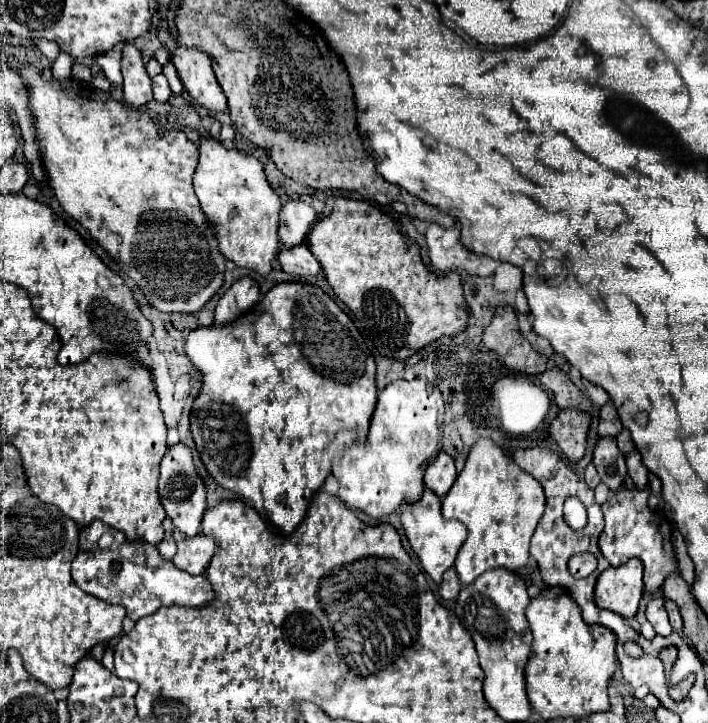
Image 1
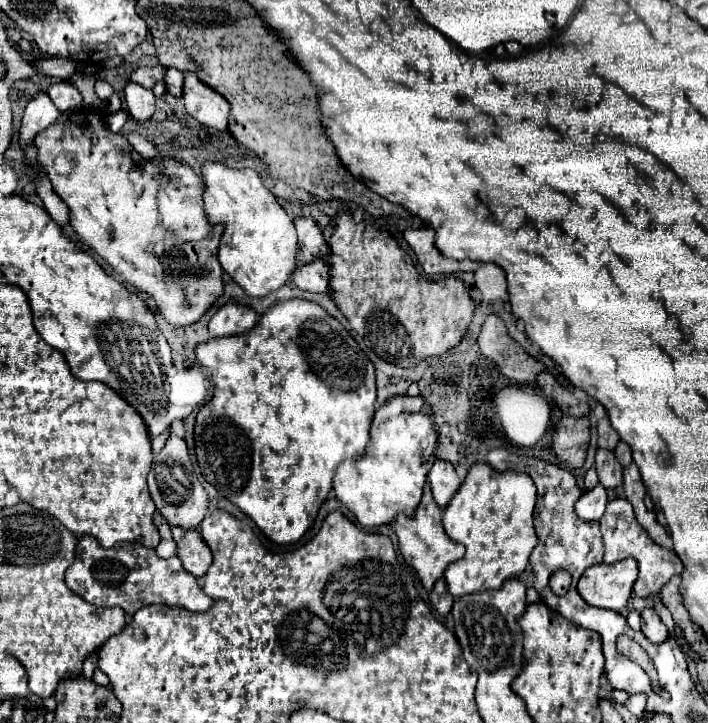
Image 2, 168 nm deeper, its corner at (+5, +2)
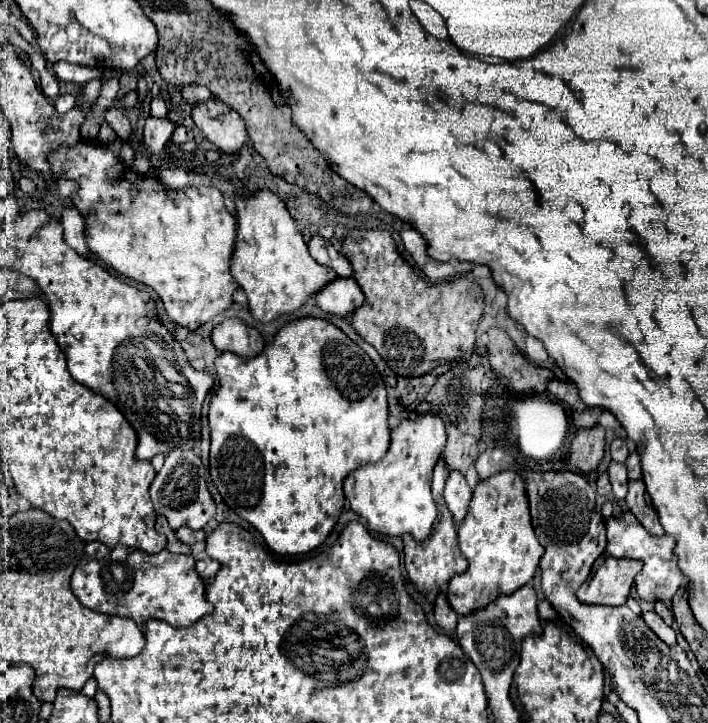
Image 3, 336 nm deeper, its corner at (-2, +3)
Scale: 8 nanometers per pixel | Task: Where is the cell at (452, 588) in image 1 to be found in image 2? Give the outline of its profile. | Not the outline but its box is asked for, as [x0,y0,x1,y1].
[430,579,452,615]

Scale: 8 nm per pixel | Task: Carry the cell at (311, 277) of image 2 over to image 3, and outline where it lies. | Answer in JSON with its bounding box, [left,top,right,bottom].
[315,278,365,318]

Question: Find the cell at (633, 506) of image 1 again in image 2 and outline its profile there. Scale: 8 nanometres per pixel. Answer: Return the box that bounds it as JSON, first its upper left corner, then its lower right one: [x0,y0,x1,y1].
[600,499,684,597]

